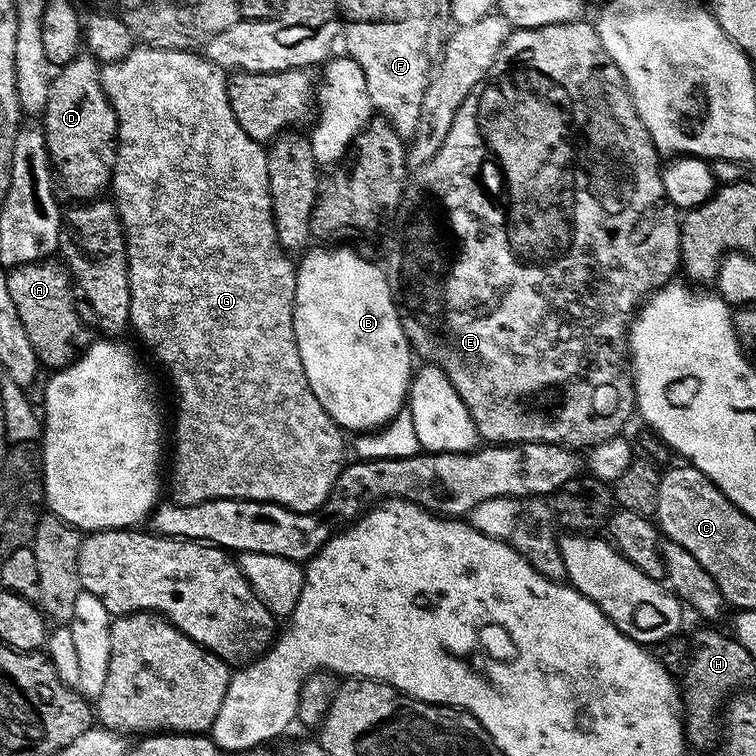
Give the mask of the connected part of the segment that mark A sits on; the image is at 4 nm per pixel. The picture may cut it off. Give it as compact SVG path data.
M52 258L36 260L33 264L19 264L8 272L8 285L10 299L18 310L18 318L22 318L26 338L30 338L30 346L34 346L34 354L39 358L41 365L48 370L59 370L71 364L78 355L76 339L80 336L80 312L76 309L78 296L74 291L72 277L69 276L67 268L63 263Z

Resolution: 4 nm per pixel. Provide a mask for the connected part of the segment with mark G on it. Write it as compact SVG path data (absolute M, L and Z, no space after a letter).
M135 46L135 47L132 47L132 49L131 49L131 50L130 50L130 52L129 52L129 53L128 53L128 54L126 54L126 56L125 56L125 57L124 57L124 58L122 58L122 59L121 59L121 60L120 60L120 61L114 61L114 62L112 62L112 63L105 63L105 64L104 64L104 65L103 65L103 67L101 67L101 68L100 68L100 69L99 69L99 71L100 71L100 82L101 82L101 88L102 88L102 90L104 90L104 91L105 91L105 94L106 94L106 95L107 95L107 96L108 96L108 101L109 101L109 103L111 103L111 104L112 104L112 106L113 106L113 110L114 110L114 114L115 114L115 115L116 115L116 116L117 116L117 138L116 138L116 143L117 143L117 146L116 146L116 150L117 150L117 162L116 162L116 165L115 165L115 166L114 166L114 168L113 168L113 174L112 174L112 180L111 180L111 185L110 185L110 192L113 192L113 194L112 194L112 193L111 193L111 195L112 195L112 196L113 196L113 197L114 197L114 203L115 203L115 206L116 206L116 209L117 209L117 210L118 210L118 214L119 214L119 215L120 215L120 221L121 221L121 222L122 222L122 226L123 226L123 227L124 227L124 241L125 241L125 242L126 242L126 246L127 246L127 247L128 247L128 277L129 277L129 278L130 278L130 328L131 328L131 331L132 331L132 332L133 332L133 333L134 333L134 332L135 332L135 331L136 331L136 336L137 336L137 338L138 338L138 339L140 339L140 340L141 340L141 342L142 342L142 343L144 343L144 344L145 344L145 346L146 346L146 347L148 347L148 348L149 348L149 350L150 350L150 351L152 351L152 356L153 356L153 358L154 358L154 359L156 359L156 360L157 360L157 362L158 362L158 363L160 363L160 364L161 364L161 366L162 366L162 367L164 367L164 372L165 372L165 374L166 374L166 375L168 375L168 380L169 380L169 382L170 382L170 383L172 383L172 384L173 384L173 386L174 386L174 387L176 387L176 429L174 429L174 430L173 430L173 432L170 432L170 440L171 440L171 436L172 436L172 496L170 496L170 500L171 500L171 503L173 503L173 504L183 504L183 505L186 505L186 504L197 504L197 503L198 503L198 502L202 502L202 501L203 501L203 500L221 500L221 499L222 499L222 498L234 498L234 499L235 499L235 500L257 500L257 501L258 501L258 502L266 502L266 503L267 503L267 504L277 504L277 505L278 505L278 506L282 506L282 507L283 507L283 508L289 508L289 509L290 509L290 510L294 510L294 511L295 511L295 512L319 512L319 510L320 510L320 507L321 507L321 506L322 506L322 505L324 505L324 503L326 503L326 502L327 502L327 501L328 501L328 495L330 495L330 494L331 494L331 492L332 492L332 487L333 487L333 486L334 486L334 482L335 482L335 481L336 481L336 480L337 480L337 479L338 479L338 477L339 477L339 476L340 476L340 471L341 471L341 470L342 470L342 469L344 469L344 468L345 468L345 467L346 467L346 459L345 459L345 460L344 460L344 436L345 436L345 433L344 433L344 432L343 432L343 431L342 431L342 429L340 429L340 428L339 428L339 426L338 426L338 425L337 425L337 424L335 424L335 422L334 422L334 421L332 421L332 419L331 419L331 418L330 418L330 417L328 417L328 415L327 415L327 414L326 414L326 410L322 410L322 406L321 406L321 405L320 405L320 403L319 403L319 402L318 402L318 398L314 398L314 390L310 390L310 382L309 382L309 381L308 381L308 379L307 379L307 378L306 378L306 370L302 370L302 358L301 358L301 357L300 357L300 355L299 355L299 354L298 354L298 346L297 346L297 345L296 345L296 335L295 335L295 334L294 334L294 318L293 318L293 317L292 317L292 303L293 303L293 302L294 302L294 298L295 298L295 297L296 297L296 270L297 270L297 265L296 265L296 264L295 264L295 263L294 263L294 260L293 260L293 257L292 257L292 256L291 256L291 255L289 255L289 253L287 253L287 252L285 252L285 250L284 250L284 247L283 247L283 246L281 246L281 244L280 244L280 243L279 243L279 242L278 242L278 234L277 234L277 233L276 233L276 227L275 227L275 226L274 226L274 218L273 218L273 217L272 217L272 195L271 195L271 194L270 194L270 182L269 182L269 181L268 181L268 153L267 153L267 151L266 151L266 148L265 148L265 145L264 145L264 144L263 144L263 143L261 143L261 141L258 141L258 140L255 140L255 139L254 139L254 138L250 138L250 134L246 134L246 130L242 130L242 126L238 126L238 118L234 118L234 110L230 110L230 102L229 102L229 101L228 101L228 82L229 82L229 77L228 77L228 76L227 76L227 75L226 75L226 72L225 72L225 69L223 69L223 68L219 68L219 67L218 67L218 66L217 66L217 65L216 65L216 64L215 64L215 63L214 63L214 62L210 62L210 61L209 61L209 60L208 60L208 57L207 57L207 56L205 56L205 55L203 55L203 54L201 54L201 53L200 53L200 52L199 52L199 51L196 51L196 50L181 50L181 49L178 49L178 48L150 48L150 47L147 47L147 46Z

